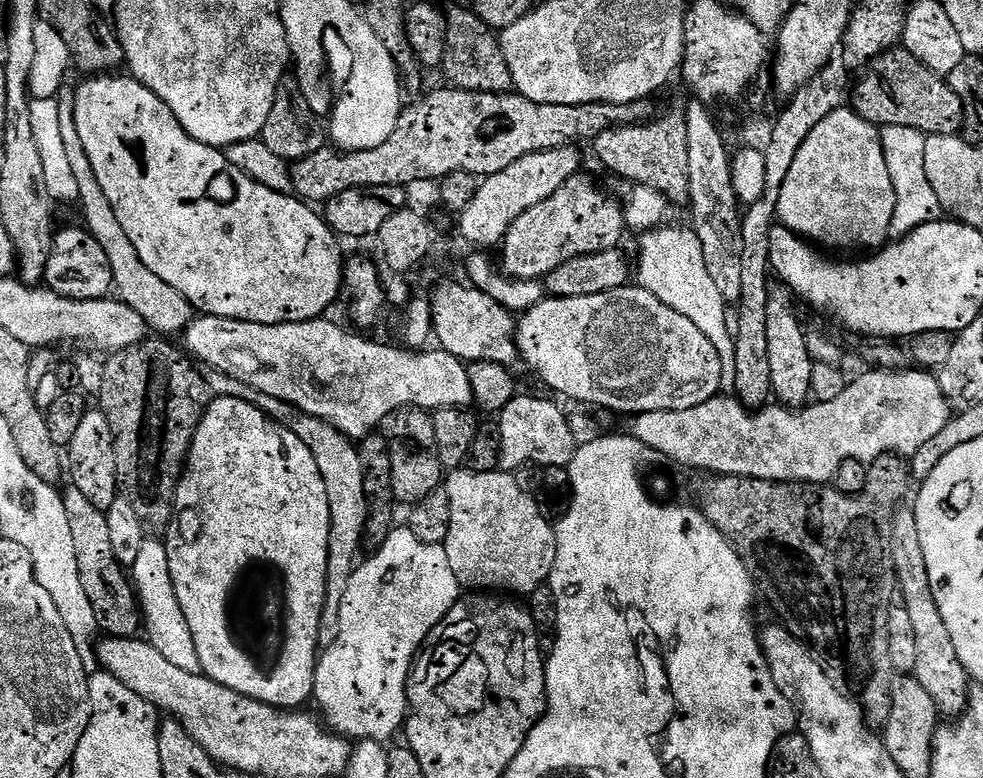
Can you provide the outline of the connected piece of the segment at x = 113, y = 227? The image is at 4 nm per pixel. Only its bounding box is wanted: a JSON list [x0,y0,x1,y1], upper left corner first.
[58,86,194,334]

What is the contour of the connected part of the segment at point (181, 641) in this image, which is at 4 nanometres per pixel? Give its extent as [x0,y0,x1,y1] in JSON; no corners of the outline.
[130,538,200,672]

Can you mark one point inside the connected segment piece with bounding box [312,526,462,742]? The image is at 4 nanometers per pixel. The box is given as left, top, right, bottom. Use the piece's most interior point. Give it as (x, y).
(392, 603)

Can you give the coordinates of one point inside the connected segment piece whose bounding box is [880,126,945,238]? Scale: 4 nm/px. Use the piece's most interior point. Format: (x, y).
(916, 204)

